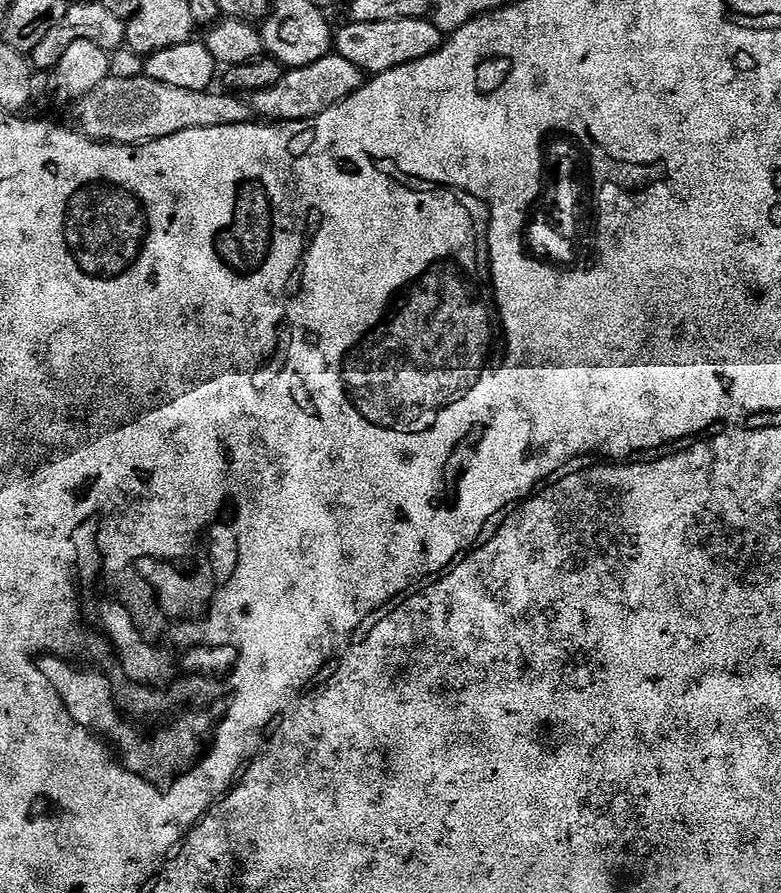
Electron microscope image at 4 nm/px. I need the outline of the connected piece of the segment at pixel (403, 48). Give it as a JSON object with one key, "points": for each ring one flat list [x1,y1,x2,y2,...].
{"points":[[431,19,395,20,394,22,351,22,345,28,337,27,334,32,335,55,346,58,346,62,354,62,365,74,375,74,394,70,406,62,414,62,418,58,426,58,439,50,445,43,446,36,436,29]]}

